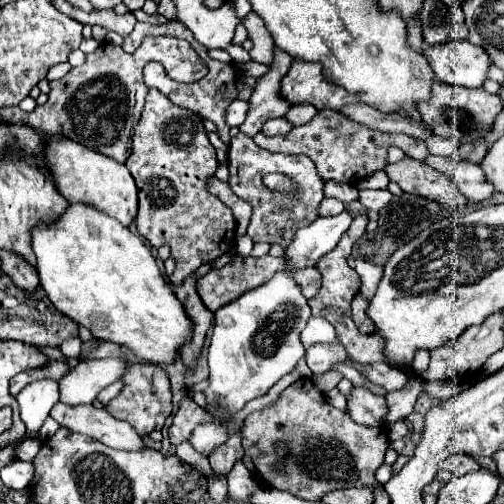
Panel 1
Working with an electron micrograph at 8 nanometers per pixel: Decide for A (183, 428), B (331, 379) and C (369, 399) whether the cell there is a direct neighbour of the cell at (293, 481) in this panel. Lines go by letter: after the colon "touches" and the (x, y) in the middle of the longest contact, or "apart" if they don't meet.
A: apart
B: touches (315, 386)
C: touches (361, 424)

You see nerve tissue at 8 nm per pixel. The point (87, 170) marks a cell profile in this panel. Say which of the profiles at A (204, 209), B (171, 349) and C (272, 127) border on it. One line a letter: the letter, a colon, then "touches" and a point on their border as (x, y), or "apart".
A: touches (136, 190)
B: touches (102, 212)
C: apart

